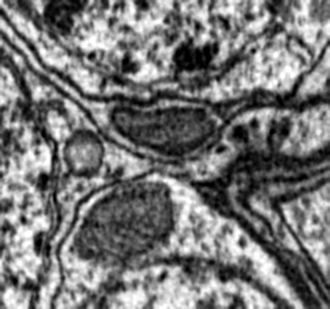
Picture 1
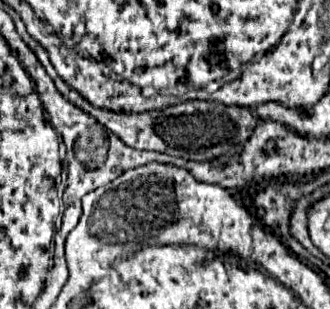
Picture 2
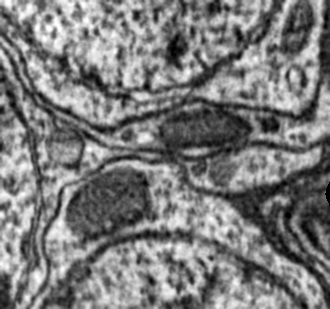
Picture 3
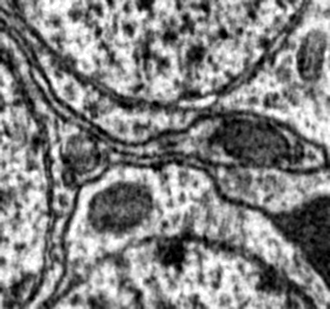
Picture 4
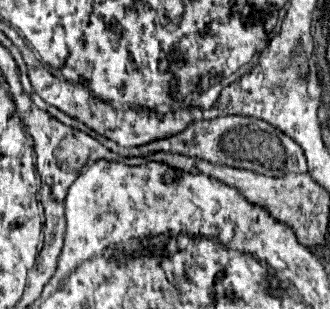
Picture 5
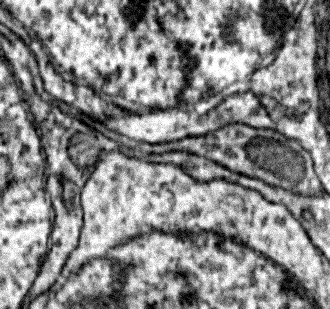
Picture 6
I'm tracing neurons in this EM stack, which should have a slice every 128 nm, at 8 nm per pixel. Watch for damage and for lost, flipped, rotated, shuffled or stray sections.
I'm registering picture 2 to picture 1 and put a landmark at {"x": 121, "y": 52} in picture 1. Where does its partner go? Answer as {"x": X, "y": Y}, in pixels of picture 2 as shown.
{"x": 131, "y": 47}

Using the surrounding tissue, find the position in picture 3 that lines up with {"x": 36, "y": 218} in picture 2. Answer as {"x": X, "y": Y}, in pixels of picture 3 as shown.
{"x": 13, "y": 220}

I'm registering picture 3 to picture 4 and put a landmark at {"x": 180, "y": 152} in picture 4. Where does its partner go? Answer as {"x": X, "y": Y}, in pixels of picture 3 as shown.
{"x": 163, "y": 144}

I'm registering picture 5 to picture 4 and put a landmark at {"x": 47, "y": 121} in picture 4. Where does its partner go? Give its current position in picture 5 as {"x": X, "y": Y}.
{"x": 35, "y": 123}

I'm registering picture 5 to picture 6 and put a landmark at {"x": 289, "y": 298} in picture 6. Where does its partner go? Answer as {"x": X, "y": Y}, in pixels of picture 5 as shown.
{"x": 280, "y": 296}

